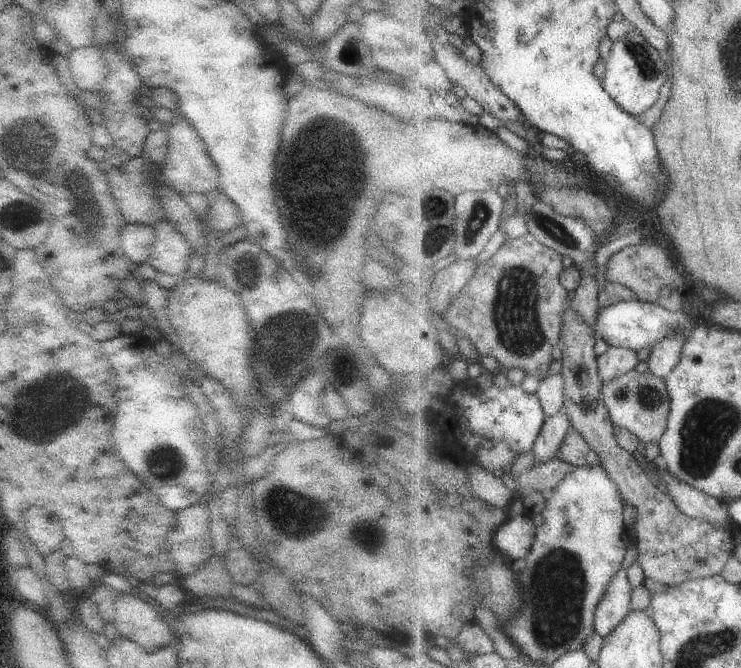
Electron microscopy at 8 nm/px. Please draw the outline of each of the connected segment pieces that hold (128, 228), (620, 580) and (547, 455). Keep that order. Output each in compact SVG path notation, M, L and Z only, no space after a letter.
M126 223L121 232L121 245L126 256L138 264L148 263L155 243L155 230L150 225Z
M622 569L610 583L596 611L596 632L609 637L632 611L632 584L628 580L628 569Z
M563 410L545 420L542 434L533 448L536 464L544 464L557 458L572 426L572 419Z

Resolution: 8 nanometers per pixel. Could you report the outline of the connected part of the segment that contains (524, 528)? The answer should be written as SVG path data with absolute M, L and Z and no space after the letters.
M531 513L510 517L495 534L495 544L512 562L520 564L535 547L540 526Z

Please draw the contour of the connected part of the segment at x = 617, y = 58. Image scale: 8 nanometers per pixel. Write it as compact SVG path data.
M642 34L632 36L629 42L614 43L605 64L604 86L614 100L634 116L640 116L650 110L660 100L660 92L666 87L664 84L672 80L668 58Z

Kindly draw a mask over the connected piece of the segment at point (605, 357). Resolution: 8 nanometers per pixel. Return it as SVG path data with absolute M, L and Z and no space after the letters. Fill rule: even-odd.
M612 345L604 354L599 355L599 371L604 384L634 370L638 364L638 351L628 347Z

